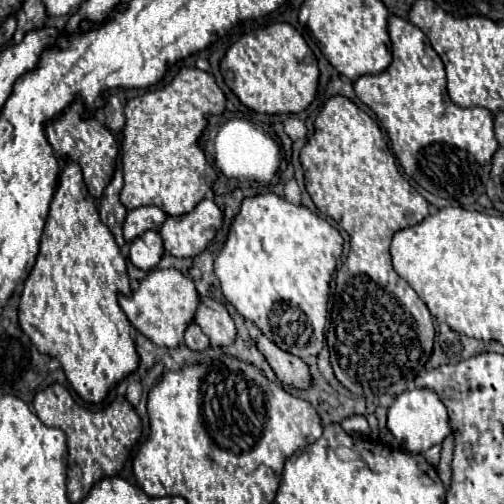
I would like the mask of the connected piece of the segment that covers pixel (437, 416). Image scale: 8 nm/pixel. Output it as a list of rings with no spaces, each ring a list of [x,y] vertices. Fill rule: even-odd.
[[[407,390],[395,398],[393,406],[387,410],[387,430],[395,438],[399,450],[417,454],[427,452],[433,444],[441,444],[441,440],[451,432],[449,416],[443,402],[431,390]]]

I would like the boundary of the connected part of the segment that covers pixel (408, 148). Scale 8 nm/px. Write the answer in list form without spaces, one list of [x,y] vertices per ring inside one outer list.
[[[397,16],[389,18],[389,36],[391,36],[391,52],[393,64],[373,76],[361,76],[355,80],[355,92],[363,104],[367,104],[381,124],[387,128],[391,148],[395,156],[401,160],[405,174],[413,178],[427,192],[457,202],[463,208],[471,208],[477,198],[485,192],[491,172],[491,158],[497,150],[497,138],[493,134],[493,114],[485,108],[461,108],[451,102],[447,94],[447,78],[445,66],[439,54],[429,44],[429,38],[411,22],[405,22]]]

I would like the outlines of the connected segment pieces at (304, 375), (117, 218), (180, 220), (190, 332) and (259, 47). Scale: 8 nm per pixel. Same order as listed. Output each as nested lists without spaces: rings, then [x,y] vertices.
[[[259,332],[257,348],[263,352],[263,356],[267,358],[275,376],[283,384],[299,388],[299,390],[311,388],[313,378],[311,378],[311,372],[309,372],[309,366],[305,364],[305,360],[293,358],[293,354],[285,354],[279,346],[273,346],[273,342],[269,342],[261,332]]]
[[[115,170],[115,176],[111,180],[111,184],[107,186],[105,190],[105,196],[103,196],[103,224],[113,232],[119,248],[125,248],[127,242],[123,238],[123,222],[125,222],[125,216],[127,216],[127,208],[121,204],[119,200],[119,192],[123,188],[123,172],[121,170]]]
[[[203,200],[193,212],[183,216],[169,216],[159,234],[165,250],[177,258],[199,256],[215,238],[223,224],[223,212],[213,200]]]
[[[191,324],[185,332],[185,344],[189,346],[189,350],[203,352],[209,348],[209,338],[203,334],[203,330],[197,324]]]
[[[287,22],[241,36],[225,54],[221,74],[239,100],[259,114],[297,114],[303,112],[317,94],[319,68],[313,50],[303,36]]]

